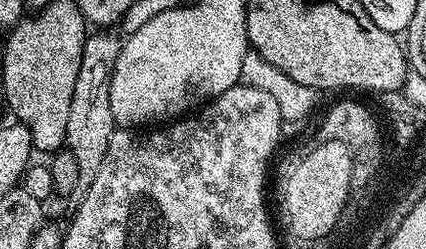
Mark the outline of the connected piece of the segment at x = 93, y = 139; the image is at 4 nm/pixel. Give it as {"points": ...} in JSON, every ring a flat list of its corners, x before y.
{"points":[[114,32,94,33,87,37,84,56,80,56,80,72,76,75,76,89,72,91,72,109,68,111,65,145,65,149,70,150,72,156,76,156,76,164,80,164,78,190,82,192,90,187,92,180,96,180,96,172,100,172,100,164,104,164,108,144,116,129,112,116,110,85,118,54,122,50,122,42,117,33,116,35,110,34]]}

